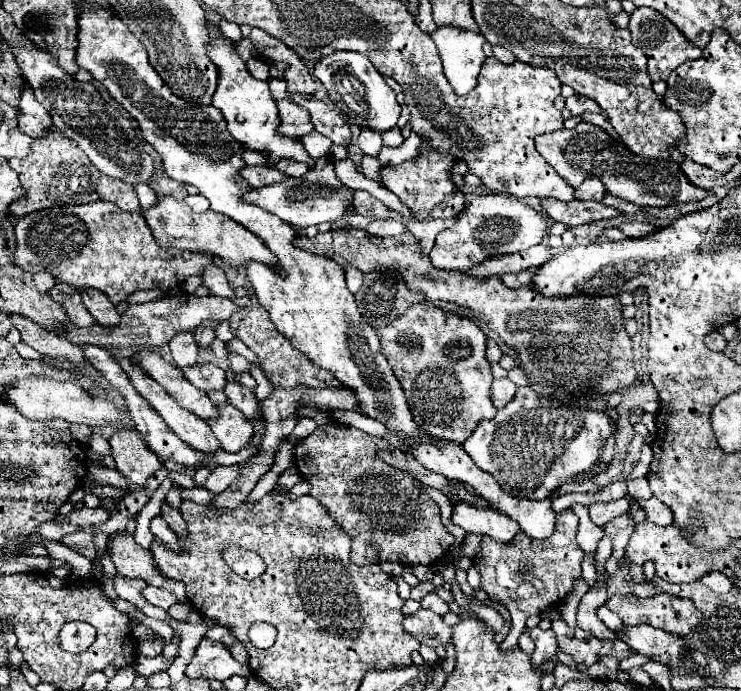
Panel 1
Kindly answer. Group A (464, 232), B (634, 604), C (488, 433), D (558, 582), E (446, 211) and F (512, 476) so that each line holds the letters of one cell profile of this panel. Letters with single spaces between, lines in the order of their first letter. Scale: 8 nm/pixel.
A
B
C F
D
E

